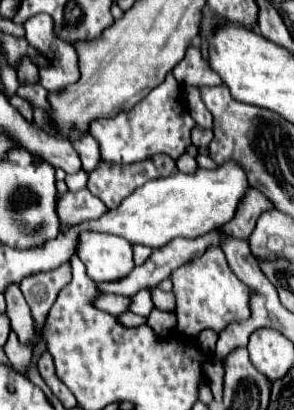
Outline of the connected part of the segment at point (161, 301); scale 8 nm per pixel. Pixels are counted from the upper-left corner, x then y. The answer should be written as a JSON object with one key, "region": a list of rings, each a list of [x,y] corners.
{"region":[[[159,288],[150,289],[152,293],[152,301],[156,309],[164,311],[174,311],[176,308],[175,296],[171,292],[163,292]]]}

